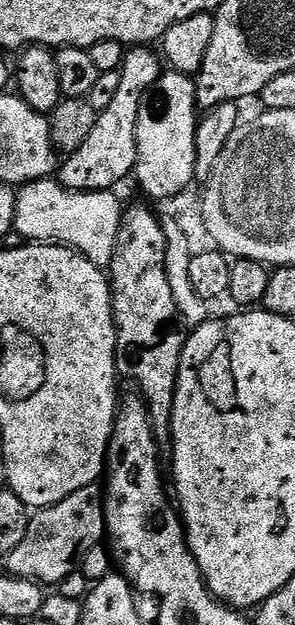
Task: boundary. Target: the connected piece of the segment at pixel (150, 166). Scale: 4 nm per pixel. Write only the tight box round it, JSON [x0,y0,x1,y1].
[133,72,200,201]

